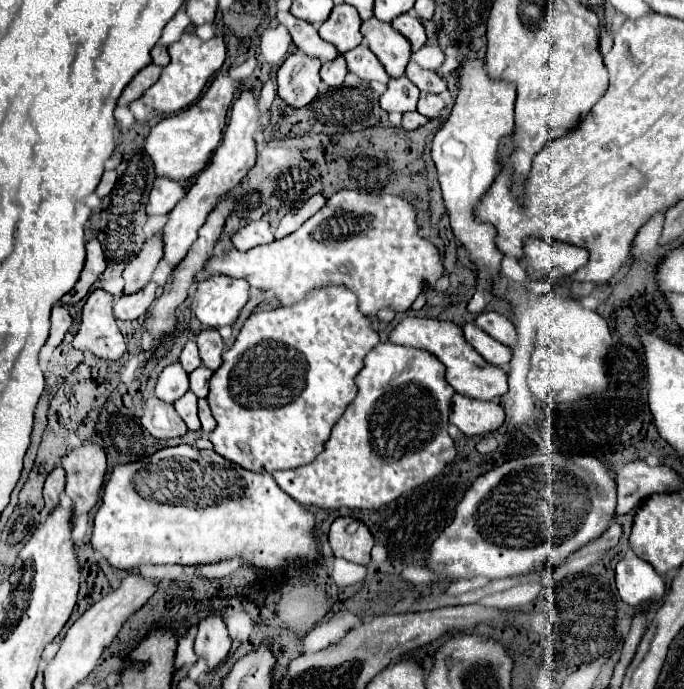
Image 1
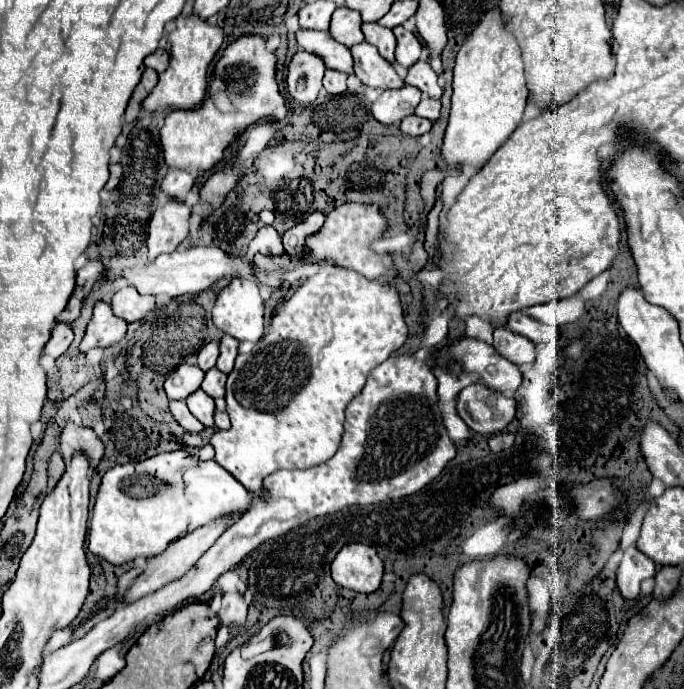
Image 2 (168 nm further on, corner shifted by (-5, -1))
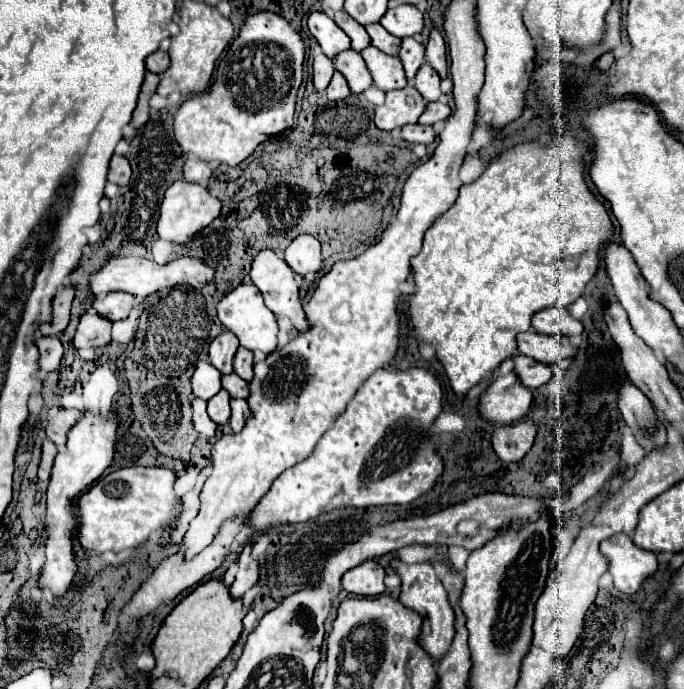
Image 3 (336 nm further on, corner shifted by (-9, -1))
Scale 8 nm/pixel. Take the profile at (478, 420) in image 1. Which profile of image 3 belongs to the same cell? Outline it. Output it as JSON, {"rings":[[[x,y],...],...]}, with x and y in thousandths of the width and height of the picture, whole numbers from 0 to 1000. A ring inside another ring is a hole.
{"rings":[[[753,543],[721,552],[700,578],[700,598],[712,612],[744,618],[773,601],[776,569],[768,566]]]}

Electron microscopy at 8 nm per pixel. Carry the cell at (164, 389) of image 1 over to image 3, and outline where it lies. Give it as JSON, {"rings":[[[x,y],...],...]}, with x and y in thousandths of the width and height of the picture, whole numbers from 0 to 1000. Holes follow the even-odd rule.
{"rings":[[[291,525],[282,546],[279,546],[279,566],[285,578],[306,581],[323,566],[323,543],[311,537],[306,525]]]}

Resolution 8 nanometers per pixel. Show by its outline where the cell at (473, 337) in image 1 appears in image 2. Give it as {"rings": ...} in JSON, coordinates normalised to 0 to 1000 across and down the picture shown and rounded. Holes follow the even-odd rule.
{"rings":[[[727,476],[721,482],[721,505],[744,520],[747,525],[756,525],[759,531],[770,531],[770,528],[779,528],[782,520],[785,520],[785,511],[782,511],[782,499],[756,485],[756,482],[747,482],[741,476]]]}

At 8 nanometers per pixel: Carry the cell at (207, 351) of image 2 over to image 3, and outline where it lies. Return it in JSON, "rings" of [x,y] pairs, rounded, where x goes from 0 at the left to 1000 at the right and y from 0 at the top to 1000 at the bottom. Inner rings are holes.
{"rings":[[[341,482],[320,485],[306,502],[306,522],[308,522],[308,528],[323,543],[341,540],[341,517],[344,517],[346,505],[349,505],[349,493],[346,493],[346,488],[341,488]]]}

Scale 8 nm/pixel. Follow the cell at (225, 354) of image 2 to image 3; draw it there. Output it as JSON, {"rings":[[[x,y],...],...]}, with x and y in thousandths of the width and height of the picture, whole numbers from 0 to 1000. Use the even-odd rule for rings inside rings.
{"rings":[[[349,502],[346,514],[344,514],[344,540],[364,554],[364,549],[370,549],[370,511]]]}

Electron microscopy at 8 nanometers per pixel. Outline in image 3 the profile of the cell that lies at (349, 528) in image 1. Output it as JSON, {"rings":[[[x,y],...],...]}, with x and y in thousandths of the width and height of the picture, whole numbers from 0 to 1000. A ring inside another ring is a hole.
{"rings":[[[537,813],[519,824],[513,824],[501,839],[499,848],[507,859],[525,865],[554,865],[563,856],[560,848],[563,824],[548,813]]]}

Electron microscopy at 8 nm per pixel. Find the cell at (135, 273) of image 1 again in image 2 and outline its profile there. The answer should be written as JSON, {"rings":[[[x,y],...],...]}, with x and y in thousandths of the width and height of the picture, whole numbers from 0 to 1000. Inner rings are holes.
{"rings":[[[244,287],[238,299],[232,299],[218,322],[218,377],[238,366],[253,366],[276,340],[276,316],[279,299],[270,293],[259,293],[256,287]]]}

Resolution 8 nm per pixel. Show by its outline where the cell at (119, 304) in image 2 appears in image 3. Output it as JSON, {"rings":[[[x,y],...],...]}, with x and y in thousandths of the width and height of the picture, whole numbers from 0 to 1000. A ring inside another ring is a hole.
{"rings":[[[159,424],[151,430],[142,430],[142,435],[136,438],[136,447],[159,462],[162,467],[168,464],[183,464],[189,459],[189,453],[194,450],[197,441],[197,430],[186,427],[186,424]]]}

